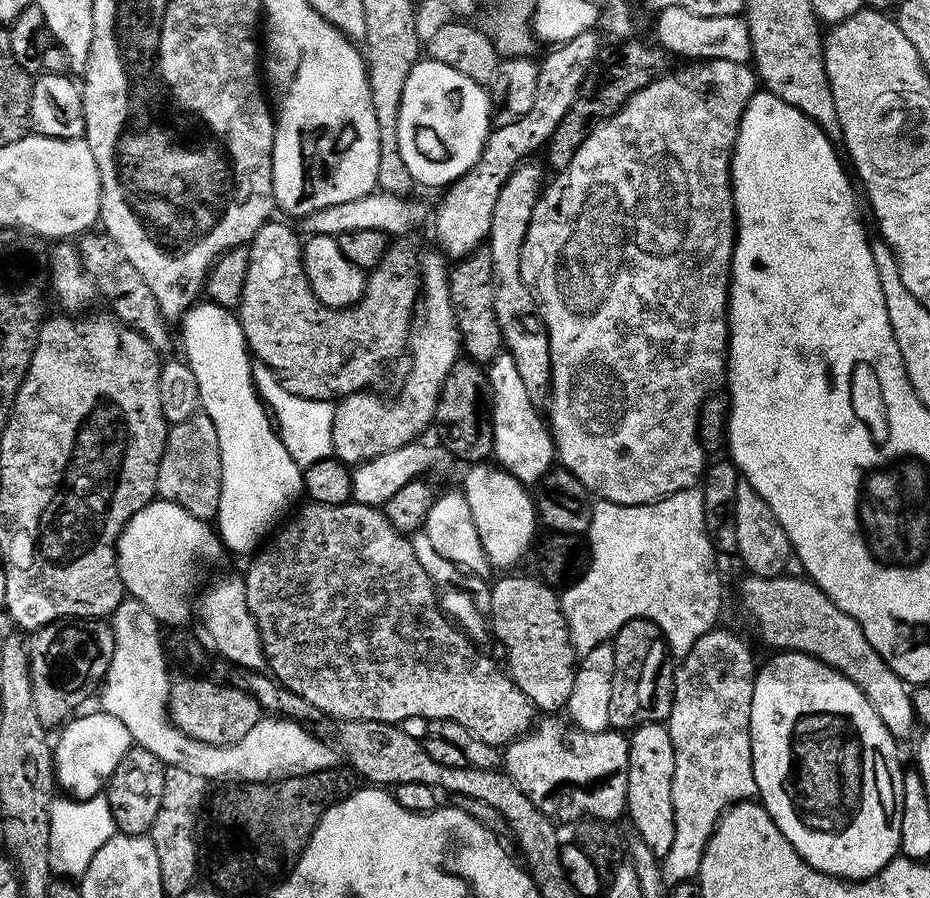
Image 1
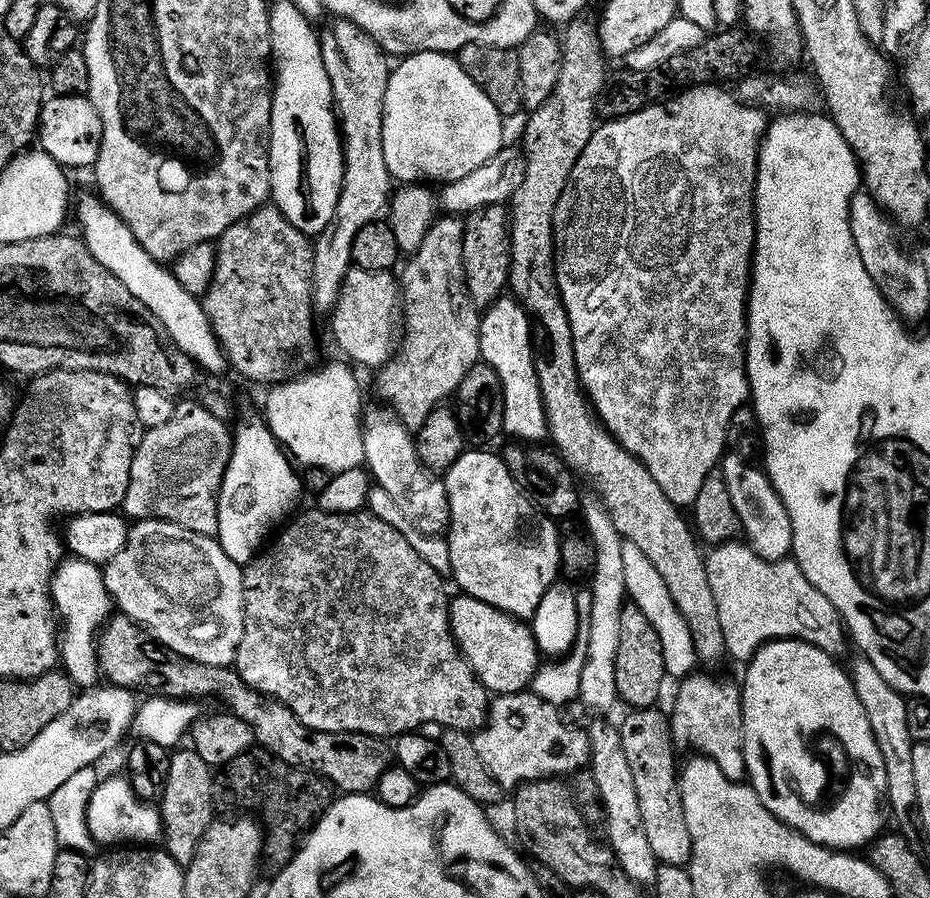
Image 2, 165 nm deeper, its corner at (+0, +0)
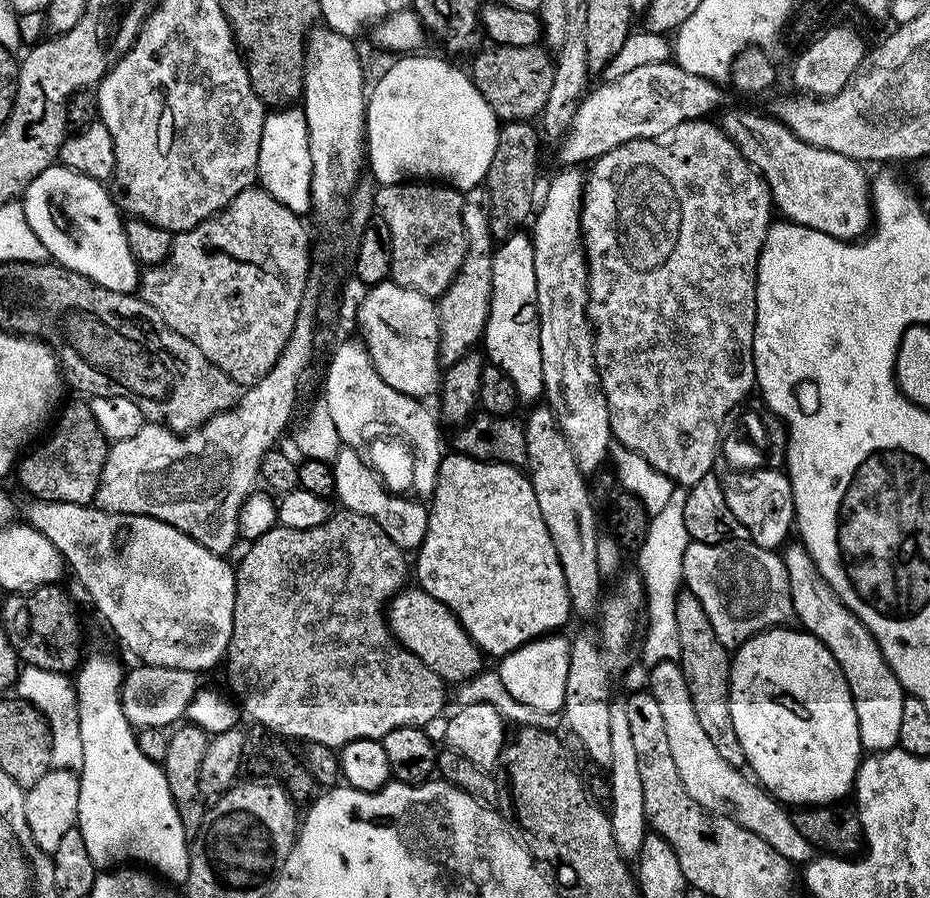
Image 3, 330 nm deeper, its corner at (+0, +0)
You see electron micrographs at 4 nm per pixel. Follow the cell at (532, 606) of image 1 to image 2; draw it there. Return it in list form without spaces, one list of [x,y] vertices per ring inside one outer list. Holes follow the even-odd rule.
[[[456,594],[448,605],[448,627],[460,653],[489,693],[505,696],[525,691],[542,664],[531,627],[523,619],[506,614],[473,596]]]

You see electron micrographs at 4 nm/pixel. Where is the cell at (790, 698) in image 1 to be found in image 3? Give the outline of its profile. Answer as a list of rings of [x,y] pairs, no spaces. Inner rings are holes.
[[[792,626],[770,628],[766,632],[759,632],[735,649],[731,657],[730,670],[730,718],[734,718],[734,730],[738,733],[738,742],[742,742],[742,750],[747,767],[752,767],[751,775],[777,800],[788,806],[832,806],[844,795],[851,793],[856,786],[856,771],[860,769],[862,749],[858,738],[858,714],[854,710],[854,702],[850,694],[850,686],[846,686],[846,678],[830,650],[818,642],[809,632],[797,630]]]

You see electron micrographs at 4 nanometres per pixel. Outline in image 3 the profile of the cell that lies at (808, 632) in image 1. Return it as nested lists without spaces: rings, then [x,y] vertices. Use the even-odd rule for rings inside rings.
[[[690,542],[678,568],[684,571],[683,587],[698,598],[706,618],[710,618],[710,626],[714,626],[714,634],[718,634],[718,642],[729,650],[739,648],[759,632],[787,625],[793,619],[784,559],[773,549],[760,548],[751,542]]]

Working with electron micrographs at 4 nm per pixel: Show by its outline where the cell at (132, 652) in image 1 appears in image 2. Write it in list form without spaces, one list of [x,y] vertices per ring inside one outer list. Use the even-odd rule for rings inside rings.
[[[79,558],[65,559],[52,574],[50,591],[54,597],[54,612],[62,629],[58,656],[63,671],[68,673],[73,685],[87,690],[97,683],[96,676],[98,680],[101,675],[100,662],[96,658],[98,629],[114,612],[112,596],[104,585],[101,565]]]

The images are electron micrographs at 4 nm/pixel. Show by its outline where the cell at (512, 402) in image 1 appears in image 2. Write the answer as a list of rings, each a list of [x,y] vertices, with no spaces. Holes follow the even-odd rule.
[[[501,295],[499,300],[495,300],[483,309],[480,318],[480,360],[490,365],[494,374],[498,374],[504,399],[503,431],[509,432],[512,435],[509,437],[516,442],[540,442],[548,434],[548,423],[542,406],[542,394],[538,390],[538,378],[532,357],[532,342],[532,325],[528,322],[528,314],[511,295]]]

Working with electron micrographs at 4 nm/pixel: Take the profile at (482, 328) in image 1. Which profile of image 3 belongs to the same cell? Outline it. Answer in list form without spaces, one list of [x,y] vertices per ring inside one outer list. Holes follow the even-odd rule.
[[[508,122],[501,127],[500,141],[494,150],[494,162],[490,162],[490,170],[484,179],[483,187],[488,194],[490,234],[496,242],[521,231],[525,227],[524,223],[529,223],[538,204],[536,166],[540,162],[538,154],[542,136],[537,129],[536,133],[532,126],[528,122]]]

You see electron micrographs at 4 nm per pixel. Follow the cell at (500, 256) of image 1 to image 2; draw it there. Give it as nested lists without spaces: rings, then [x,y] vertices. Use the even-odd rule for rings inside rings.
[[[577,18],[569,20],[562,28],[562,43],[560,49],[564,57],[562,58],[562,70],[558,70],[558,86],[554,86],[554,90],[550,90],[550,98],[546,98],[546,102],[542,102],[542,106],[531,109],[527,113],[528,121],[524,124],[524,144],[522,143],[522,151],[524,153],[524,173],[522,174],[522,182],[518,185],[518,190],[514,190],[512,199],[510,201],[510,215],[508,217],[508,241],[510,242],[510,270],[508,271],[508,288],[511,295],[521,304],[524,311],[528,314],[528,322],[532,325],[532,357],[534,358],[534,366],[536,367],[536,377],[538,378],[538,390],[542,394],[542,406],[546,414],[546,422],[548,423],[547,439],[550,441],[551,447],[557,452],[564,460],[564,465],[571,468],[577,477],[586,479],[592,483],[591,491],[599,497],[601,503],[604,504],[605,510],[608,512],[610,518],[613,520],[617,532],[623,537],[625,541],[634,546],[638,546],[638,550],[642,550],[642,554],[646,554],[646,558],[650,558],[650,562],[654,566],[654,570],[658,570],[658,574],[662,578],[662,582],[666,582],[666,590],[670,594],[670,598],[674,602],[674,606],[682,614],[682,618],[686,622],[686,626],[692,635],[692,645],[696,651],[697,661],[703,664],[716,664],[720,659],[725,659],[726,653],[724,651],[724,639],[722,638],[722,626],[718,622],[718,602],[714,602],[714,590],[710,590],[710,582],[708,575],[704,569],[705,557],[700,556],[701,545],[698,543],[697,537],[694,535],[693,529],[690,527],[689,521],[684,516],[681,509],[674,502],[670,502],[670,498],[666,498],[666,494],[662,494],[662,486],[658,486],[658,482],[654,482],[654,478],[650,478],[650,470],[646,470],[646,466],[642,466],[642,462],[634,454],[630,454],[625,448],[613,438],[608,432],[608,429],[600,423],[599,417],[592,411],[591,404],[588,403],[588,397],[584,395],[584,388],[580,385],[580,375],[576,369],[576,359],[574,358],[574,342],[572,341],[572,331],[570,330],[570,318],[564,309],[564,303],[560,297],[558,290],[558,282],[556,281],[556,255],[554,254],[554,242],[552,241],[552,231],[554,230],[554,206],[558,206],[558,198],[562,198],[562,190],[566,186],[566,182],[570,178],[570,170],[574,170],[574,162],[582,154],[582,150],[586,150],[586,142],[590,142],[592,133],[598,127],[598,109],[596,100],[600,97],[601,92],[606,87],[604,81],[604,63],[606,57],[602,46],[600,45],[600,33],[597,25],[592,24],[585,18]]]

